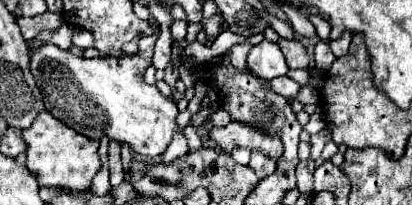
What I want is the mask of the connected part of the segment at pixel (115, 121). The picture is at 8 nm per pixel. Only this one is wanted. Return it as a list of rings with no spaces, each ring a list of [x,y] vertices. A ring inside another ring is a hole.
[[[150,17],[149,22],[155,33],[140,40],[138,53],[133,57],[83,59],[61,51],[59,47],[51,47],[51,43],[43,45],[33,55],[33,77],[41,89],[45,109],[87,139],[101,141],[105,135],[109,139],[127,143],[139,155],[159,157],[179,131],[179,109],[177,103],[161,95],[155,85],[147,85],[143,81],[143,73],[151,65],[154,46],[160,34],[156,20]]]

